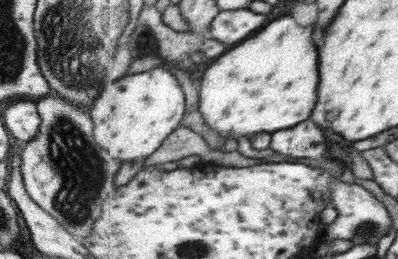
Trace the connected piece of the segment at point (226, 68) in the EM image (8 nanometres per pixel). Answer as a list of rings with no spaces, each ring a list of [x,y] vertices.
[[[281,16],[265,24],[251,39],[217,58],[203,73],[199,90],[199,111],[210,127],[226,138],[232,135],[237,139],[241,135],[250,139],[253,134],[272,134],[309,119],[319,97],[319,51],[313,33],[313,27],[301,27],[292,16]]]

